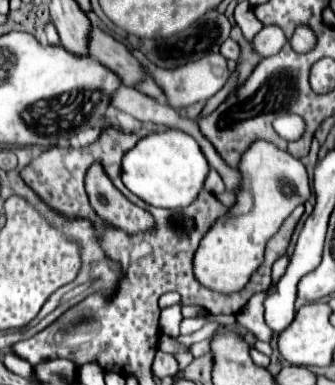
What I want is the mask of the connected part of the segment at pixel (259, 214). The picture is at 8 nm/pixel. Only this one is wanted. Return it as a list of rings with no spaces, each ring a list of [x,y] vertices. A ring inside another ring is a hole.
[[[252,143],[242,155],[238,169],[242,173],[242,187],[236,193],[236,205],[228,211],[226,217],[220,217],[212,225],[210,233],[204,235],[194,255],[196,279],[202,285],[222,293],[238,291],[248,283],[250,275],[262,263],[266,241],[274,235],[274,231],[278,231],[294,207],[306,203],[310,197],[306,167],[300,163],[300,159],[292,157],[286,151],[280,151],[272,143]]]

